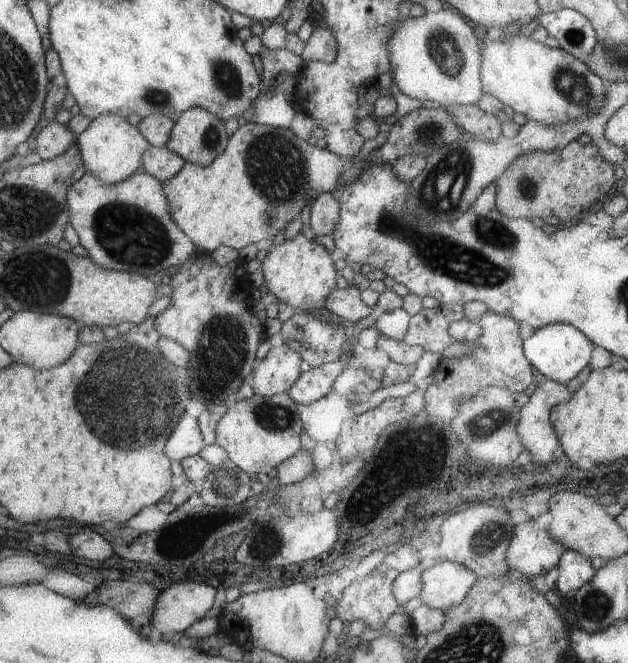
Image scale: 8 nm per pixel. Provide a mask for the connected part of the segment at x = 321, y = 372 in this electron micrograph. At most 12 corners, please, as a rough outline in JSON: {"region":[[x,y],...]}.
{"region":[[342,359],[307,367],[287,394],[309,405],[330,392]]}

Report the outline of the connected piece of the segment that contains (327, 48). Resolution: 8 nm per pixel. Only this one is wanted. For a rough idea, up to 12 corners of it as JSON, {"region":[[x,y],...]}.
{"region":[[317,25],[299,56],[332,63],[336,40],[327,25]]}

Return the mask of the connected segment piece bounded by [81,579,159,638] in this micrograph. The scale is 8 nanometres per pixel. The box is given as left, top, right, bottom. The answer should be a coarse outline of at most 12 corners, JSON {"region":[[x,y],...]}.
{"region":[[104,580],[82,598],[120,613],[149,636],[152,584]]}

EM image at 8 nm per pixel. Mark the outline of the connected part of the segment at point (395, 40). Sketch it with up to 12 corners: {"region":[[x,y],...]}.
{"region":[[457,12],[406,17],[387,44],[399,92],[475,105],[481,41]]}

